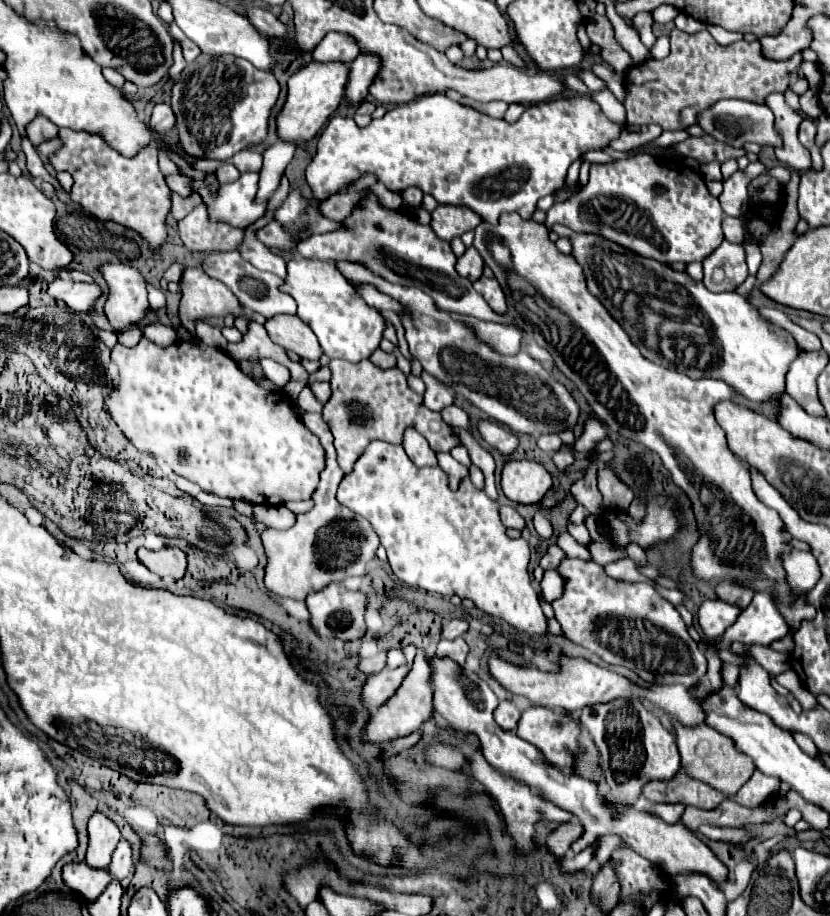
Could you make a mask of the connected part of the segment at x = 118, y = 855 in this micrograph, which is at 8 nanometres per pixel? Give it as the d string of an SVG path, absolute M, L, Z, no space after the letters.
M120 840L114 856L112 856L112 864L108 866L108 872L112 872L112 878L120 880L120 884L124 884L124 888L128 888L128 884L132 882L134 876L134 860L132 860L132 846L126 840Z

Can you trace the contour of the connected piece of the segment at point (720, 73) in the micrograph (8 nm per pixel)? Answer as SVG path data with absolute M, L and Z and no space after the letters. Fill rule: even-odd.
M672 30L672 52L664 60L646 60L636 64L626 74L628 96L624 100L628 120L626 124L658 124L662 130L684 130L696 124L696 112L708 108L722 98L746 98L762 104L770 92L784 92L788 88L788 72L796 70L802 62L800 52L788 60L766 60L760 54L760 42L740 40L720 46L712 40L708 30L696 34ZM656 120L656 122L632 122Z

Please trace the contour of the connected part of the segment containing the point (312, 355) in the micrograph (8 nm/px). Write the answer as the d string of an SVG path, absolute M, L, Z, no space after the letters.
M274 316L264 322L264 328L274 344L296 352L300 358L318 360L322 356L314 332L298 316Z

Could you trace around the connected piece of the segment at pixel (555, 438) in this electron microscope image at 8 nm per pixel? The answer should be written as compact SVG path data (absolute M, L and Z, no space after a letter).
M548 433L542 434L541 437L538 438L537 445L544 451L549 452L551 450L551 452L556 452L562 447L563 443L557 433Z

